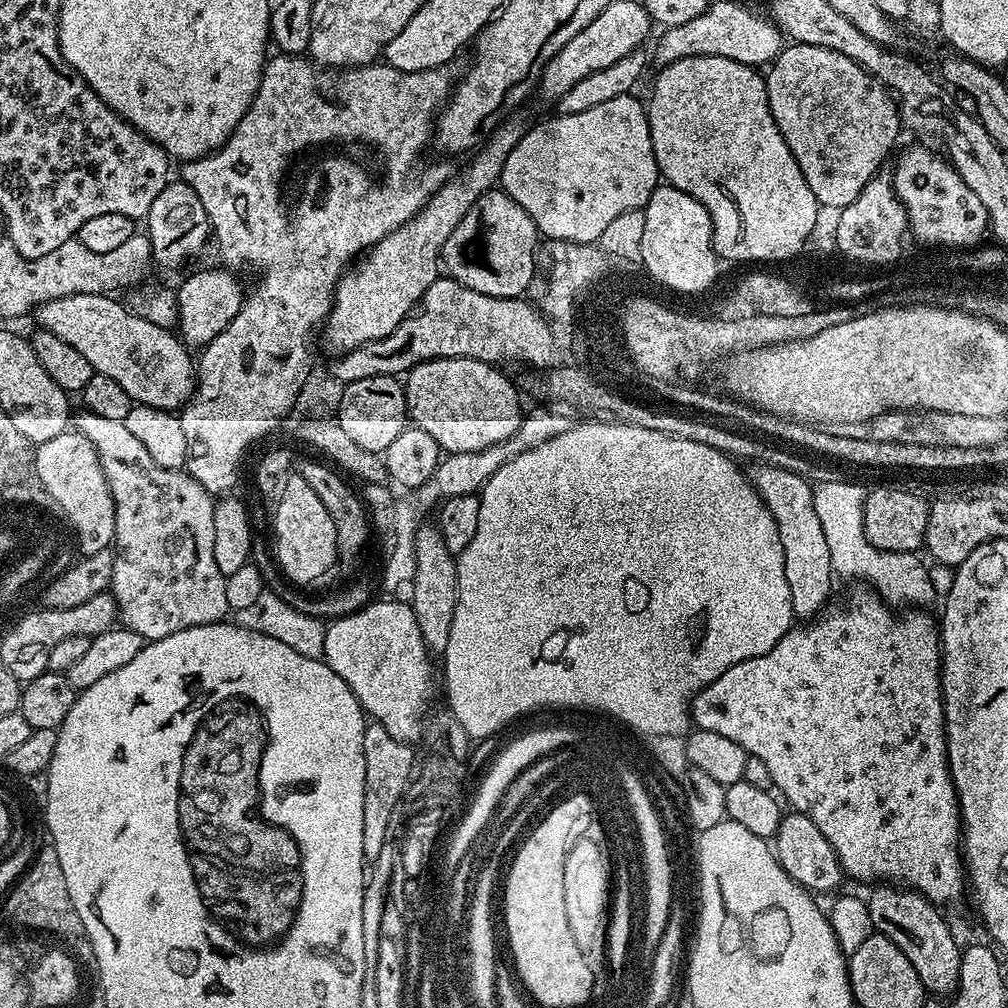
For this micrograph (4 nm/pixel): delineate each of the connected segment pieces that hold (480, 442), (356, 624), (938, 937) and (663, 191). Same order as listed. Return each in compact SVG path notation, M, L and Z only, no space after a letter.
M470 358L422 360L403 381L408 414L415 427L426 430L445 453L486 450L518 430L520 396L499 367Z
M376 598L358 612L333 619L325 630L322 659L350 686L365 713L390 730L394 739L421 739L432 704L433 657L422 638L411 603Z
M876 886L872 893L867 893L868 909L870 910L870 922L873 929L879 935L890 938L906 958L910 958L910 966L918 970L918 978L922 982L925 993L932 994L937 992L938 995L947 997L955 993L960 983L960 962L962 959L962 948L956 945L956 936L952 933L950 925L944 921L944 916L939 907L927 900L921 892L903 886Z
M667 182L661 183L650 194L650 202L642 209L646 218L646 227L642 230L642 254L639 263L654 279L676 292L704 292L716 280L718 257L712 244L712 223L710 214L702 202L690 198L682 190Z

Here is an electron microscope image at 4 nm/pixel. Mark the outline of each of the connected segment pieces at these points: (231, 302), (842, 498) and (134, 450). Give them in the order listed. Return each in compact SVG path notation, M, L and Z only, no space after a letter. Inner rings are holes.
M227 267L204 268L193 276L188 276L181 282L176 292L176 305L178 306L178 335L189 346L203 346L210 343L238 314L238 310L244 305L246 288L240 285L240 280L235 271Z
M848 478L817 483L812 489L814 511L822 524L822 534L826 534L826 547L830 550L832 571L837 577L857 576L865 580L867 587L875 592L885 604L908 604L904 606L928 606L936 596L932 576L928 568L914 552L887 552L876 548L864 533L864 497L866 488L851 484Z
M87 410L74 420L75 431L89 440L100 459L116 507L116 538L110 595L116 602L118 620L146 642L161 640L183 628L218 624L229 615L226 582L214 562L213 493L206 491L186 470L158 466L146 446L126 430L122 420L102 418Z

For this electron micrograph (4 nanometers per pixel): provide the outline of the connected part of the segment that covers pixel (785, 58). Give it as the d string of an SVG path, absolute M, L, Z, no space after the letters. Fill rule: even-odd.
M795 42L781 47L780 55L767 69L766 83L770 114L774 114L774 122L778 122L782 138L786 138L790 154L794 154L798 170L802 170L802 178L806 178L806 186L814 190L816 203L833 210L850 206L850 202L862 194L862 186L866 186L866 182L873 180L883 169L880 167L884 159L891 154L896 139L902 133L900 109L892 93L865 68L846 58L846 54Z

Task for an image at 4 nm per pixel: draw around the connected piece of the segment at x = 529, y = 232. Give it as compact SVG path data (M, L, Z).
M503 190L484 192L446 240L442 268L451 279L494 298L523 297L536 273L536 223Z

